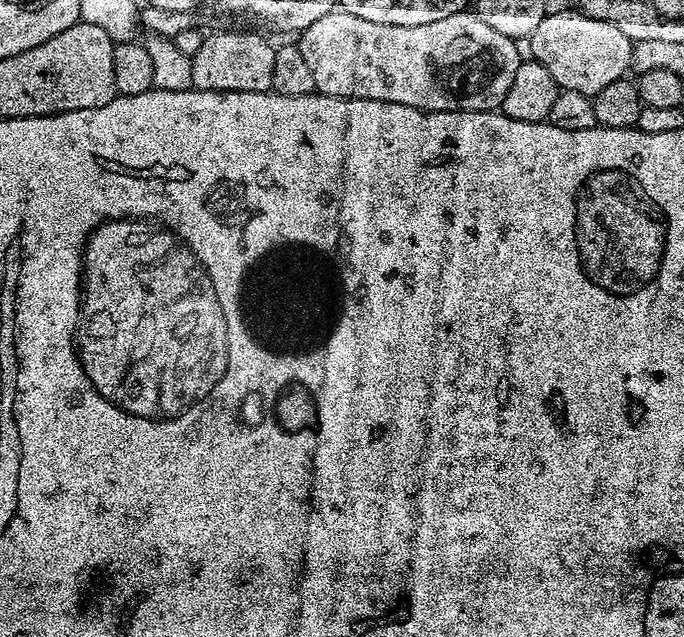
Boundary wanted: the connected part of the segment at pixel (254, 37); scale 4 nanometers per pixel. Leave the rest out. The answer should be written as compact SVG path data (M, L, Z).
M208 32L198 54L192 57L192 88L197 92L270 92L274 82L274 54L276 48L268 45L261 33Z

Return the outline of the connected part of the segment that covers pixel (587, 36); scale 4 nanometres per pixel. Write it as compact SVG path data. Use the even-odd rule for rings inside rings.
M579 10L549 11L527 39L532 51L531 59L546 66L550 78L554 78L556 87L561 90L578 90L578 94L594 97L598 90L610 86L610 82L625 79L632 67L634 41L626 38L618 26L590 18Z

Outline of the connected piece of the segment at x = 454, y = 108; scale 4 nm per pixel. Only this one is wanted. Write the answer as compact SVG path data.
M333 10L299 33L298 43L302 59L314 73L314 86L319 95L340 96L343 100L394 102L423 112L497 111L522 62L516 41L486 26L472 10L450 14L450 18L438 22L426 22L426 26L382 26Z

